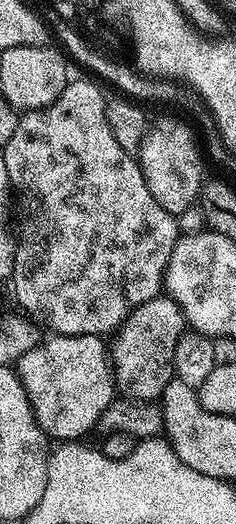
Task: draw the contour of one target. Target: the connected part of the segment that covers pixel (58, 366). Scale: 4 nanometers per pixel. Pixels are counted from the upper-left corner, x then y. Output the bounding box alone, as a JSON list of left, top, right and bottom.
[17,334,116,441]

